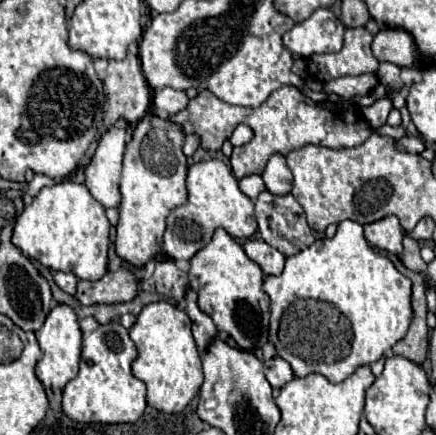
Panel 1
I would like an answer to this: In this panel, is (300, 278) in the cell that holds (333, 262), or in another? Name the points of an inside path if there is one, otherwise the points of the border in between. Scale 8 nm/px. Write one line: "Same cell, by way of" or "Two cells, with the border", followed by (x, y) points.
Same cell, by way of (317, 273)

